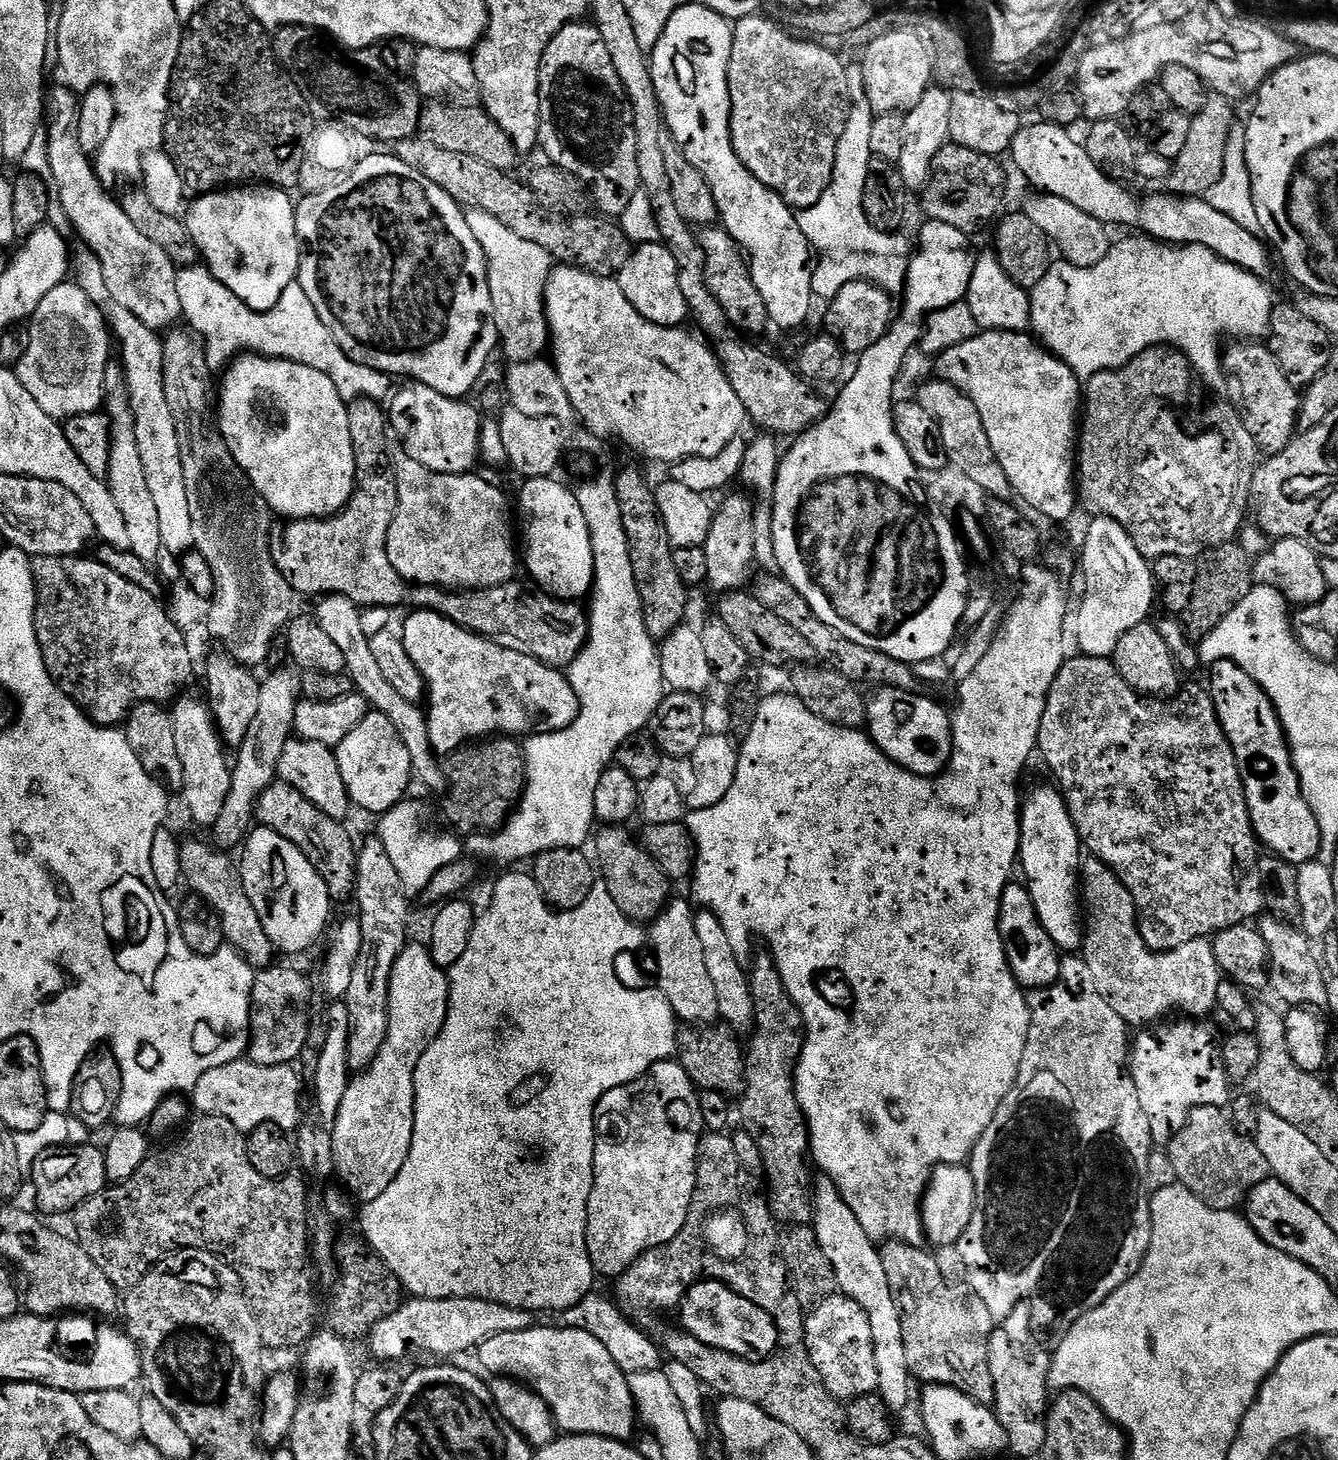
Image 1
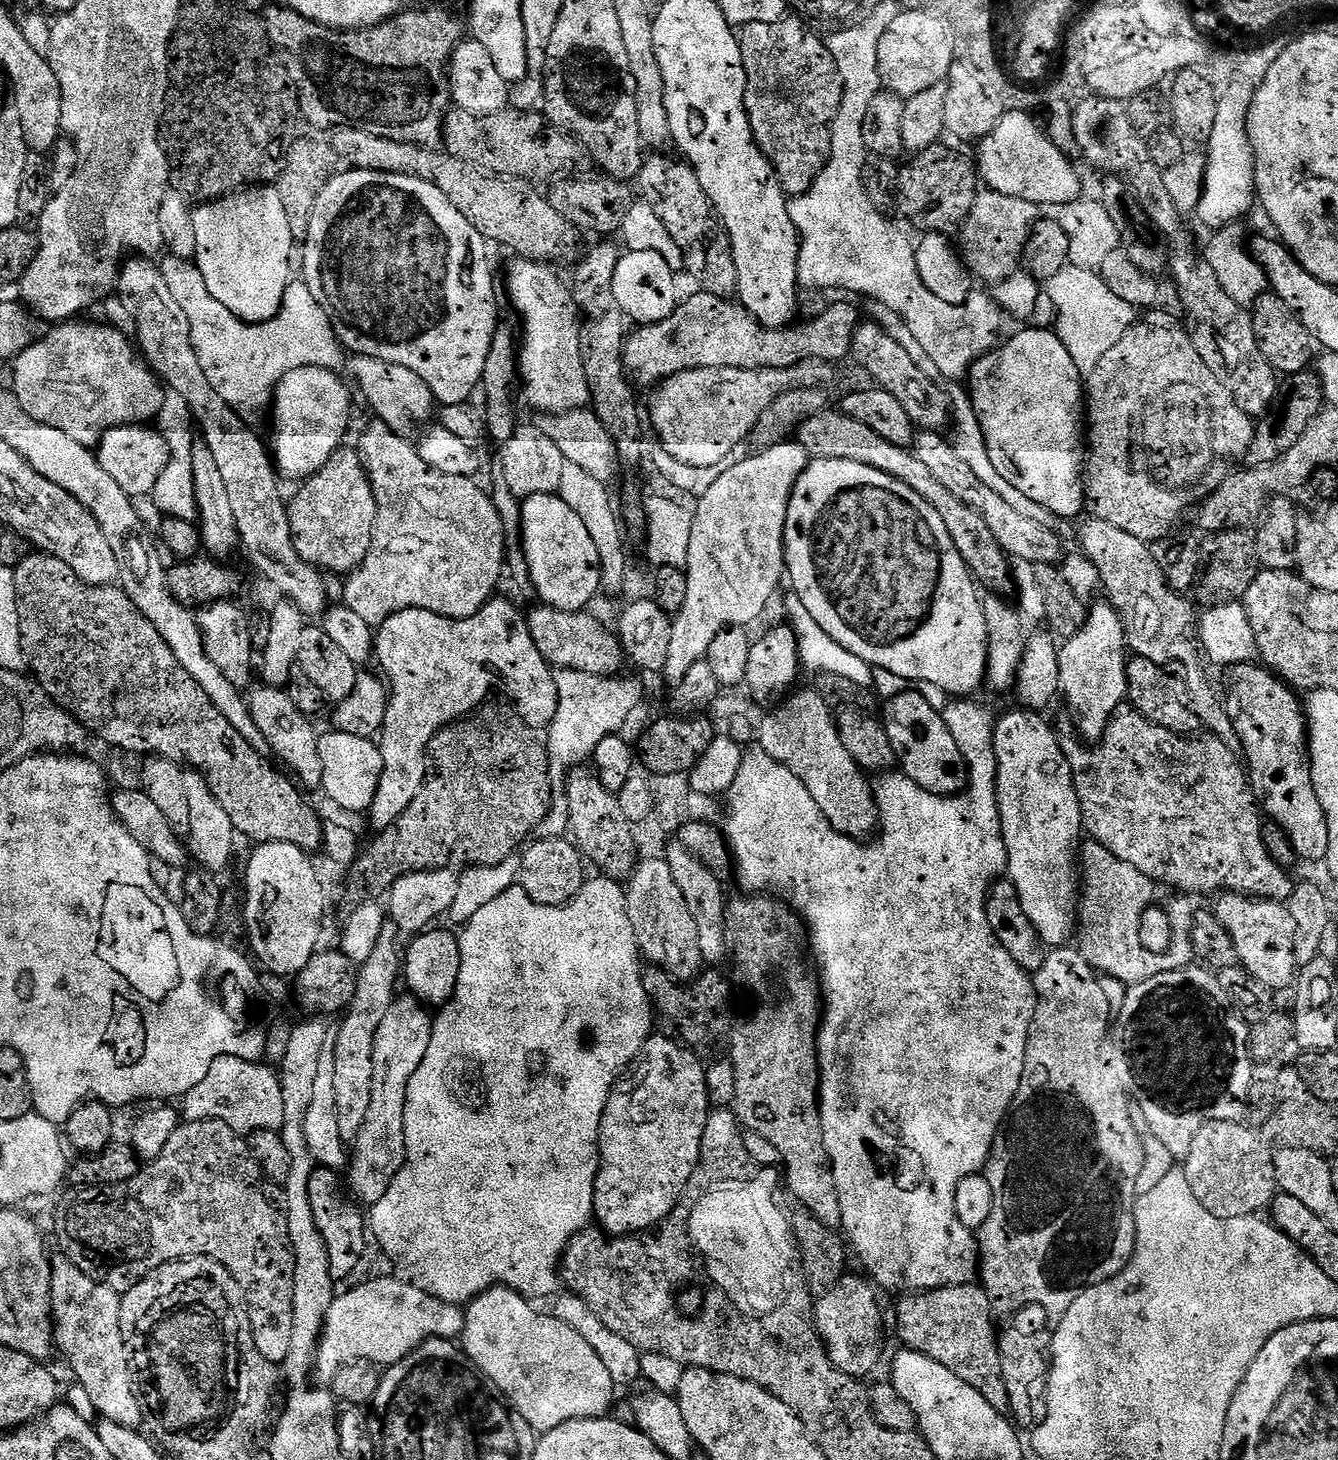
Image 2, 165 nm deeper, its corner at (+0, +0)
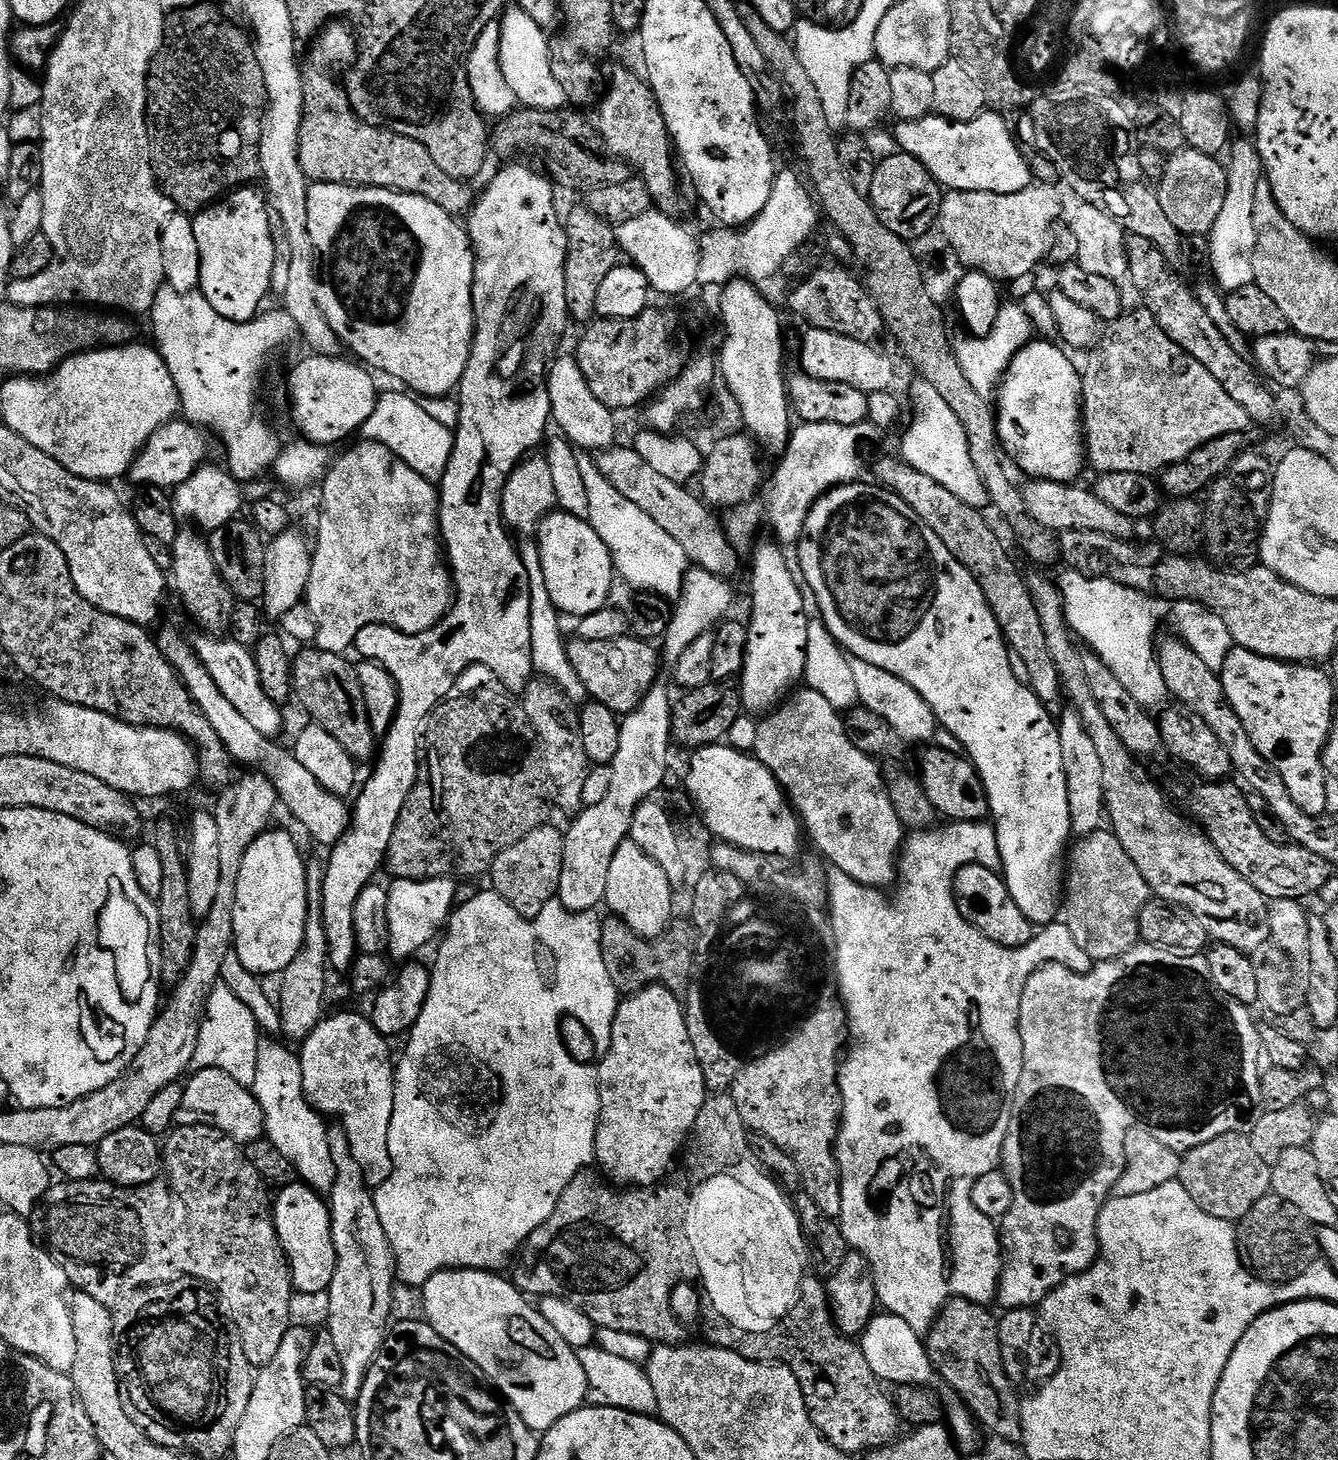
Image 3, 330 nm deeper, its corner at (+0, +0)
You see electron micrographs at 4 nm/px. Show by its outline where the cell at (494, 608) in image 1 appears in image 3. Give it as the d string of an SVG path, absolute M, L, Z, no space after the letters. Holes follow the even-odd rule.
M629 634L618 638L617 640L582 640L573 639L573 644L567 645L568 661L570 666L574 666L574 674L578 674L578 678L582 678L582 686L585 693L595 703L606 706L617 714L627 714L640 707L642 698L644 697L656 683L660 672L660 664L662 665L662 656L659 651L652 649L653 645L647 640L637 639L636 636Z

